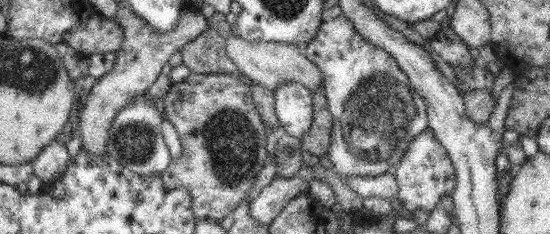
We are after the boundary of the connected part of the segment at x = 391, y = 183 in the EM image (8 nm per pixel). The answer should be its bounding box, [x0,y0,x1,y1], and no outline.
[342,174,397,205]

